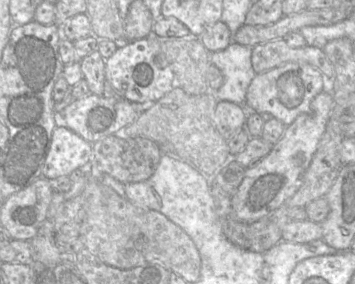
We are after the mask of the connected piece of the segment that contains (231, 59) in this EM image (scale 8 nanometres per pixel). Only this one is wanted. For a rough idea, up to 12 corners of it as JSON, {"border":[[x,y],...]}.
{"border":[[251,46],[211,53],[223,75],[218,101],[244,105],[257,75]]}

